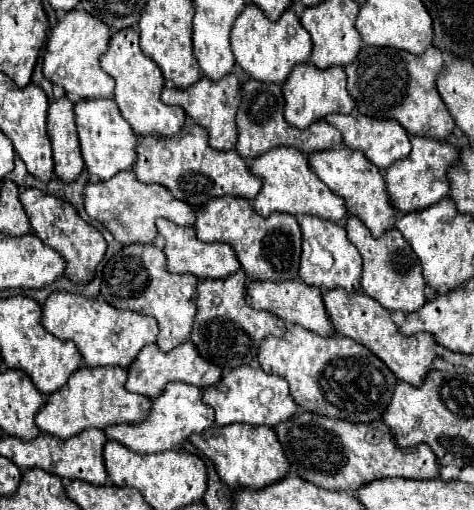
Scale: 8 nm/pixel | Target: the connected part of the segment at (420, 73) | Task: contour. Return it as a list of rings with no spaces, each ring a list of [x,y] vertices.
[[[365,45],[357,59],[345,67],[349,77],[349,93],[357,101],[363,115],[377,119],[397,119],[411,135],[447,139],[453,133],[455,119],[447,111],[445,101],[437,91],[437,77],[445,69],[443,53],[429,47],[423,55],[413,55],[395,47]]]

